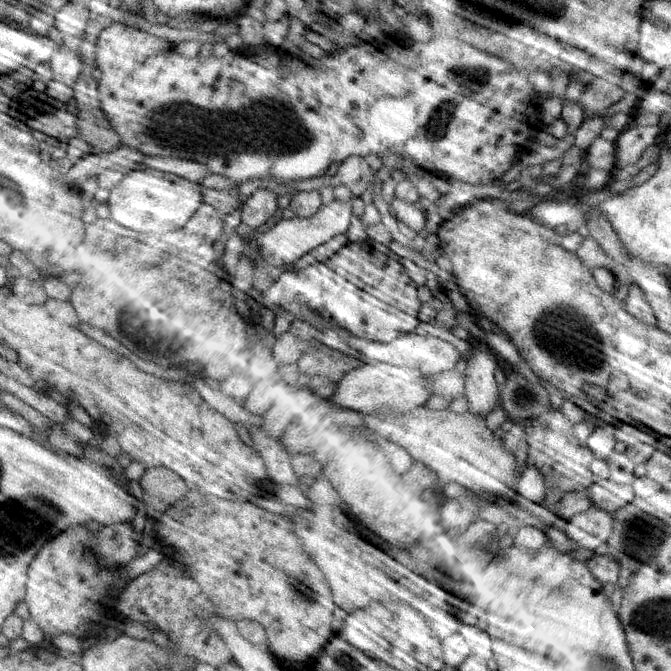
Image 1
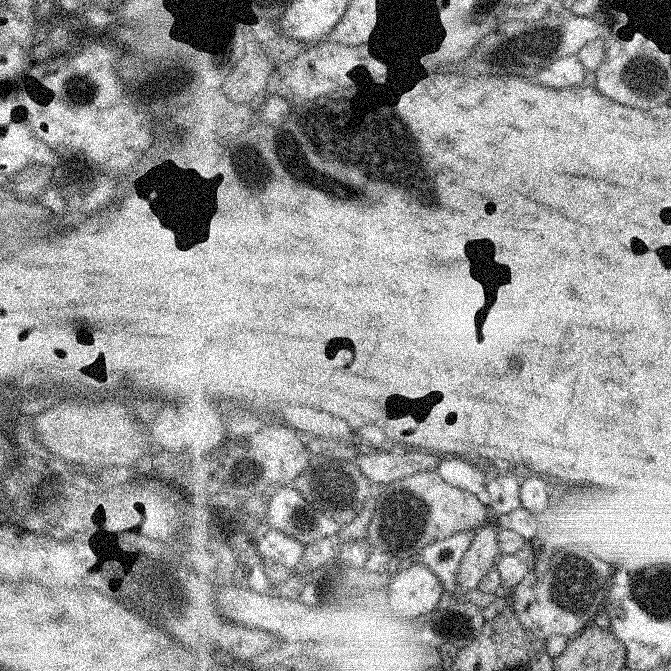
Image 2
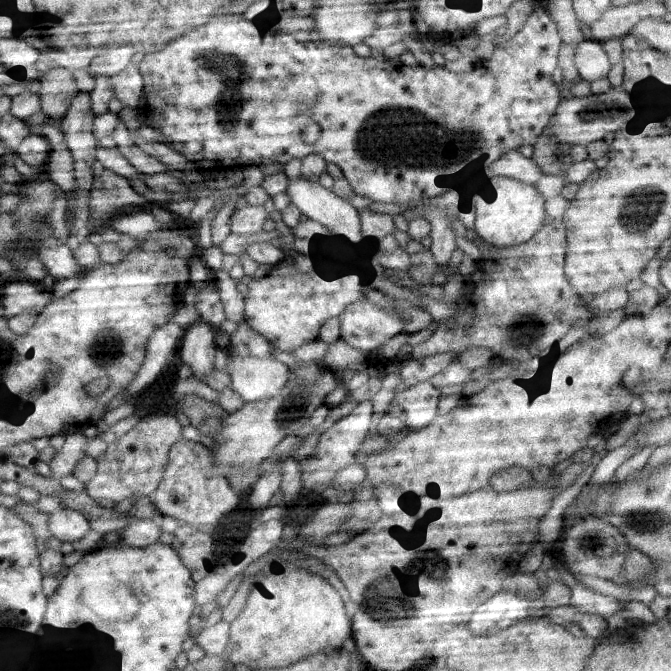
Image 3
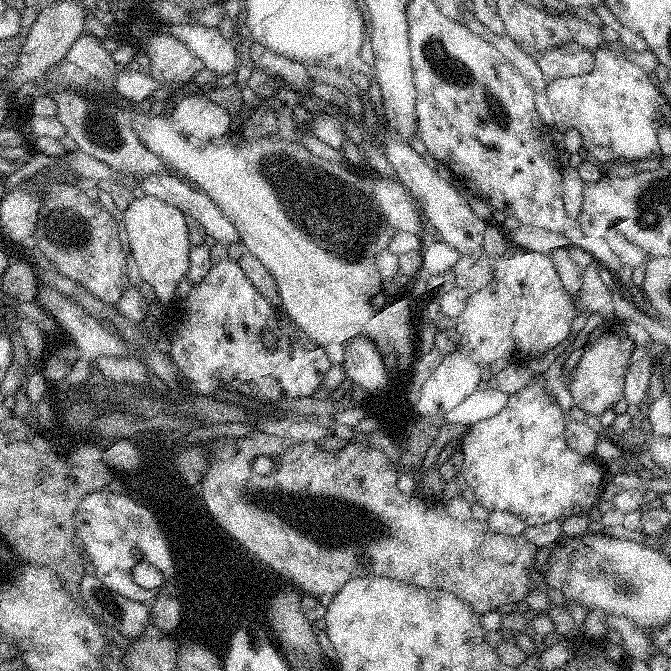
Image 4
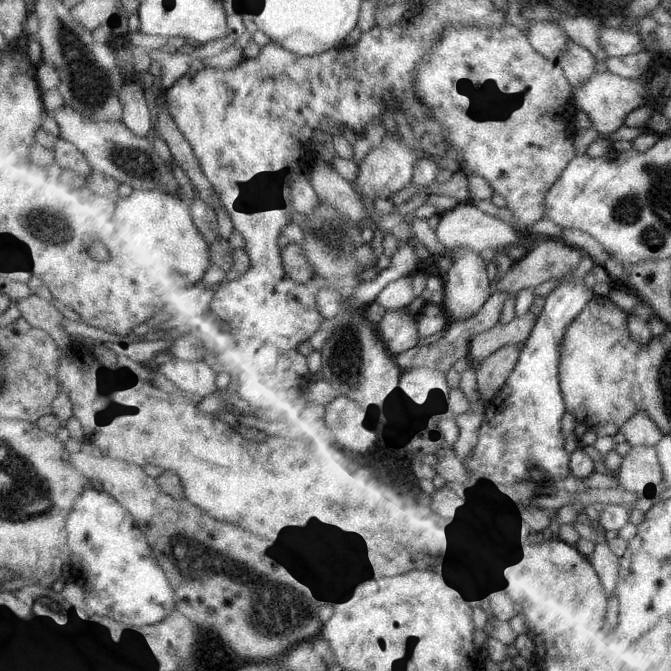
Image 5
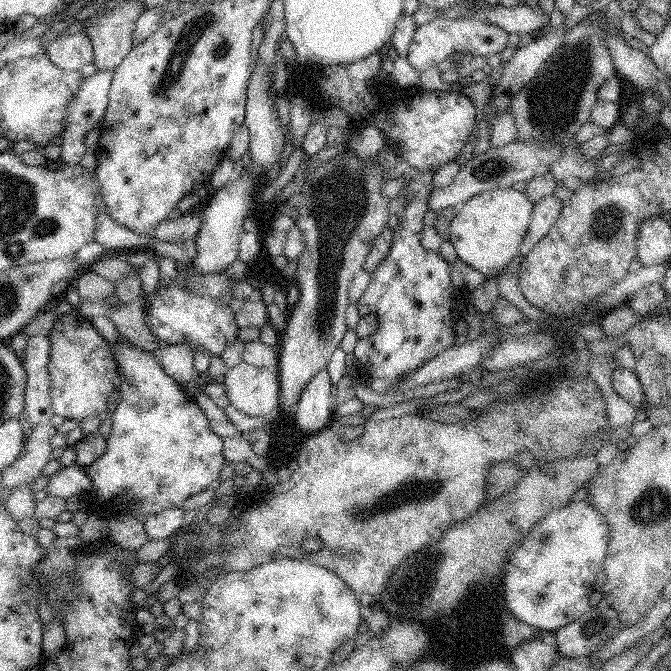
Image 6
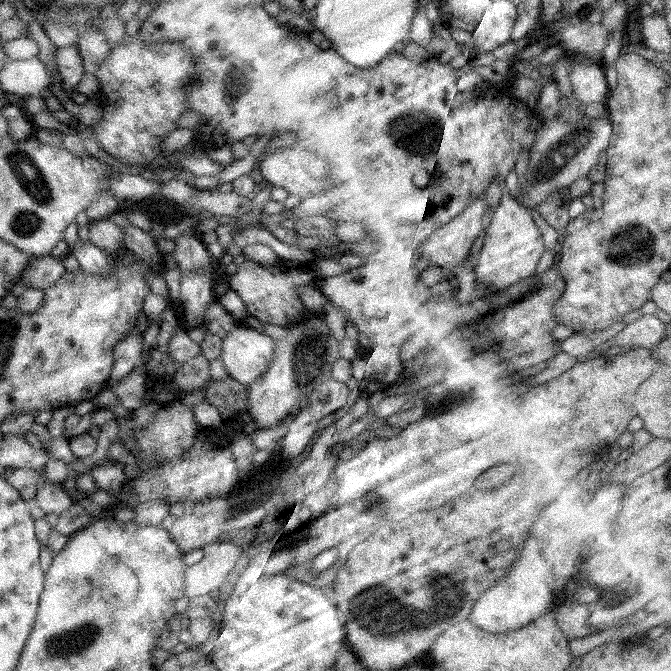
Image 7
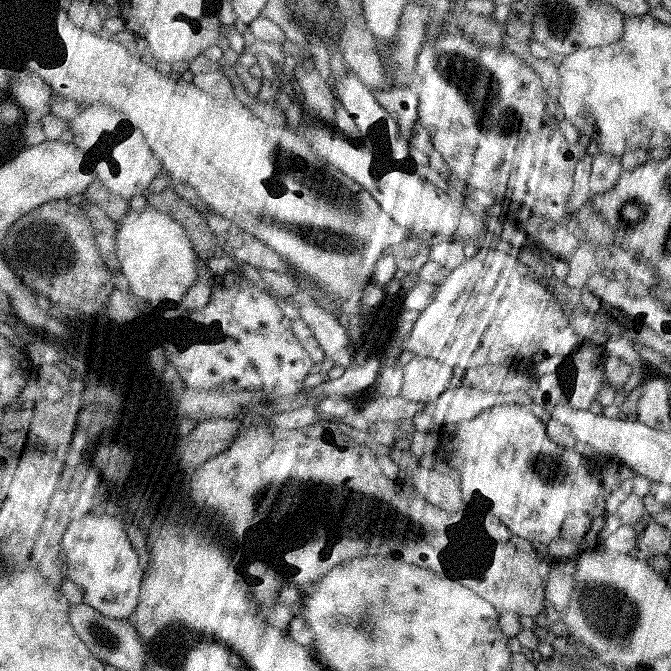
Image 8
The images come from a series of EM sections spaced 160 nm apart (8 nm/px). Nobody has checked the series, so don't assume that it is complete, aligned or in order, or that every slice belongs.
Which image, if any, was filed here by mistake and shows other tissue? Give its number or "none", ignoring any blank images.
2

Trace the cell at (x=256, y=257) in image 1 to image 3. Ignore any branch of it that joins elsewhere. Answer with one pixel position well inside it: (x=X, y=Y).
(x=319, y=205)

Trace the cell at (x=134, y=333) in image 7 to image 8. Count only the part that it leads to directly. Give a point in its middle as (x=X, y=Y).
(x=509, y=465)

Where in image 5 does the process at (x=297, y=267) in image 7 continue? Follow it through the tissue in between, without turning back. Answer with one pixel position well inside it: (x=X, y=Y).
(x=400, y=329)

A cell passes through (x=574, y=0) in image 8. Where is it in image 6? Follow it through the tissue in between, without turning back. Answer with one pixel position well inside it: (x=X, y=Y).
(x=73, y=52)

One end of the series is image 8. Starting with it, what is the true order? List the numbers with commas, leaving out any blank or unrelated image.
8, 4, 6, 5, 7, 3, 1

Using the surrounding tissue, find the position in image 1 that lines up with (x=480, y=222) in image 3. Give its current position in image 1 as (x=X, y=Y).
(x=188, y=210)

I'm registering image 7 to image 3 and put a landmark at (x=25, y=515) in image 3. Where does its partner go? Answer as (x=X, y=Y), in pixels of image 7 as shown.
(x=15, y=494)

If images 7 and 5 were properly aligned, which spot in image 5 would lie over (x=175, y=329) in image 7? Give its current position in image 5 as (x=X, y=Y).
(x=492, y=357)

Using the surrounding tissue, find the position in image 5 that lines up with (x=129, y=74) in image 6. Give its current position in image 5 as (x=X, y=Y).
(x=542, y=64)

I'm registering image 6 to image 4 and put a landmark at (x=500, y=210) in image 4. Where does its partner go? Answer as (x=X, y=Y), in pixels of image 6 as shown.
(x=176, y=201)

